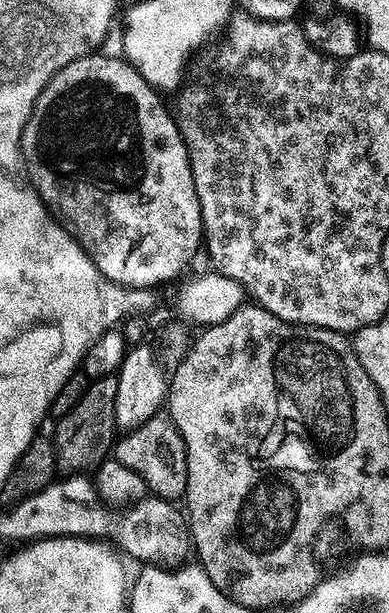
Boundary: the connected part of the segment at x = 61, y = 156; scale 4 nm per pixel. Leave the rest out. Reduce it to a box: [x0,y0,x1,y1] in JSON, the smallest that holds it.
[20,53,204,289]

